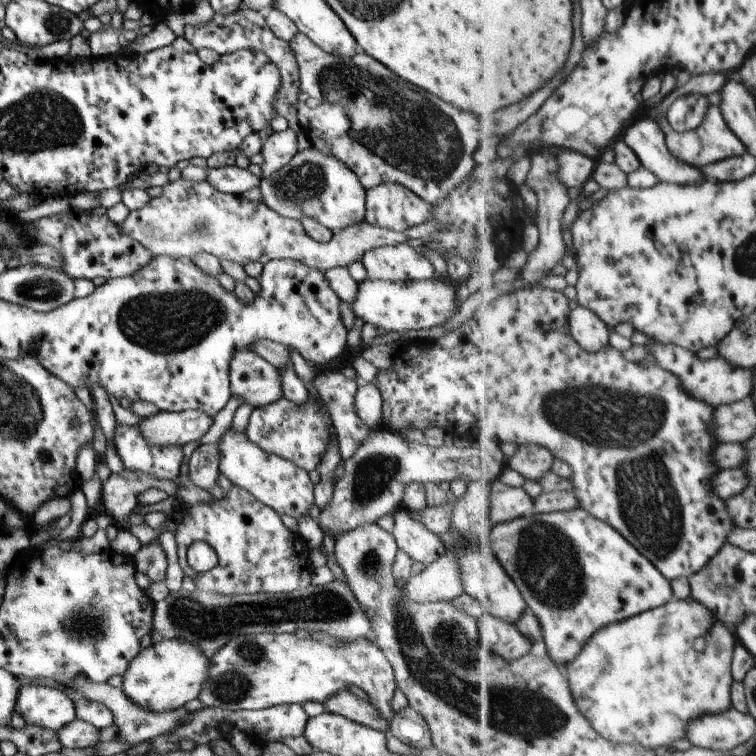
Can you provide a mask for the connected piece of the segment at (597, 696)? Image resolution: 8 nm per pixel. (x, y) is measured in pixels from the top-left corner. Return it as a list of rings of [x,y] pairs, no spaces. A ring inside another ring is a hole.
[[[673,599],[664,607],[641,613],[632,619],[609,625],[600,630],[584,646],[584,651],[580,656],[566,666],[565,671],[569,676],[576,700],[580,700],[578,702],[580,708],[584,708],[582,710],[584,716],[588,716],[588,720],[592,720],[592,726],[600,732],[601,736],[606,737],[607,740],[615,741],[617,744],[643,745],[652,749],[657,749],[661,746],[670,747],[672,742],[676,742],[676,740],[689,739],[689,727],[695,719],[707,715],[720,715],[733,708],[734,685],[736,682],[733,668],[735,648],[739,644],[737,629],[738,627],[730,628],[724,625],[714,613],[705,608],[699,601]],[[700,638],[706,641],[704,650],[698,650],[698,640]]]

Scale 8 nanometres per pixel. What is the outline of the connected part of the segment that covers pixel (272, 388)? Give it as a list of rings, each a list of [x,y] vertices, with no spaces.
[[[236,351],[230,362],[229,390],[242,402],[258,409],[283,397],[281,373],[255,351]]]

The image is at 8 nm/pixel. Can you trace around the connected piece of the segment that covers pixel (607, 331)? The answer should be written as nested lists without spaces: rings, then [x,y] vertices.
[[[579,306],[571,315],[572,335],[589,352],[600,352],[611,345],[611,328],[598,313]]]

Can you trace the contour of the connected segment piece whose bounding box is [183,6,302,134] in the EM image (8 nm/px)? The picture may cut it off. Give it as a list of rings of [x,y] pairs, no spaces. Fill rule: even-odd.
[[[241,7],[236,13],[220,15],[215,13],[211,20],[204,26],[186,25],[183,37],[197,52],[208,48],[214,50],[218,55],[228,55],[237,51],[247,49],[261,51],[268,56],[268,59],[276,66],[280,74],[281,84],[272,102],[273,112],[282,116],[288,121],[289,129],[298,134],[302,132],[297,118],[297,97],[299,92],[299,73],[297,63],[290,49],[289,43],[277,38],[265,22],[265,14]]]

